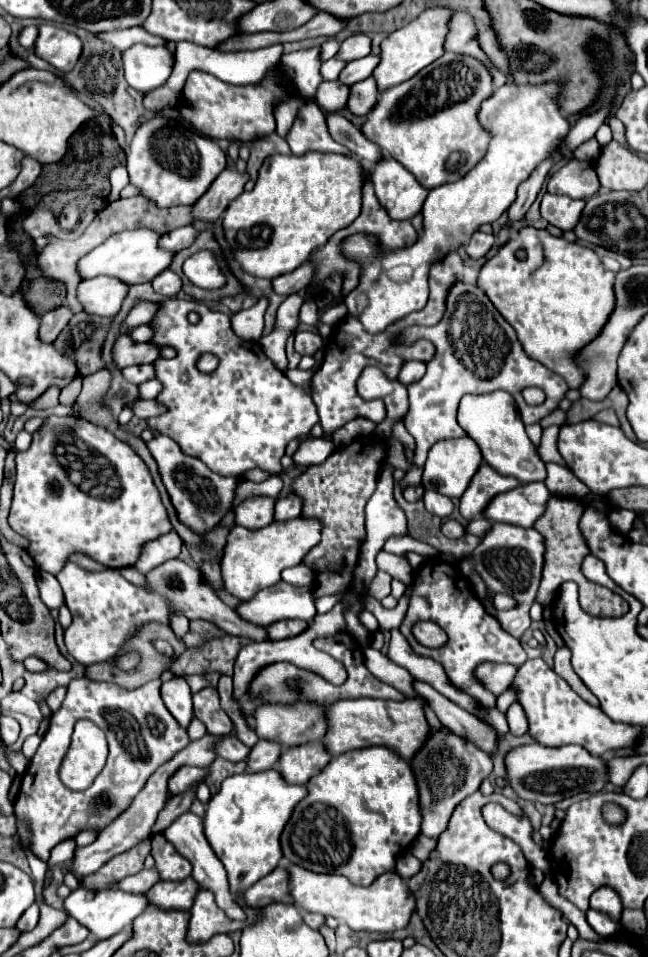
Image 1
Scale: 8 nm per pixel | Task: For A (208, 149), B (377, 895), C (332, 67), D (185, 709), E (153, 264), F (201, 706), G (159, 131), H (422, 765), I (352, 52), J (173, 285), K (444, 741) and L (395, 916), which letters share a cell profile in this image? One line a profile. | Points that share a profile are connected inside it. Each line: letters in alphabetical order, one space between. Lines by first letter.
A G
B L
C
D
E
F
H K
I
J

